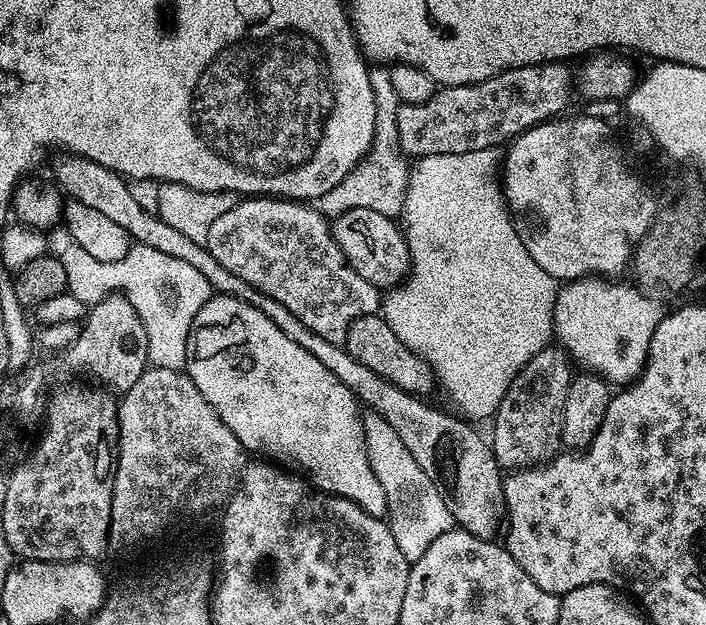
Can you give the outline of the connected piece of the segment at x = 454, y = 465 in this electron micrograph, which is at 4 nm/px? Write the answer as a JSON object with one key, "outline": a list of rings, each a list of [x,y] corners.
{"outline":[[[71,154],[61,157],[53,166],[52,172],[56,175],[55,183],[65,197],[97,209],[99,213],[115,221],[116,225],[122,226],[135,243],[151,246],[162,254],[170,254],[170,258],[182,258],[182,262],[190,262],[190,266],[197,267],[206,282],[210,282],[213,293],[233,296],[262,310],[262,314],[266,314],[278,326],[278,330],[282,330],[282,334],[294,338],[298,346],[310,350],[310,354],[314,354],[314,358],[318,358],[318,362],[322,362],[322,366],[326,366],[326,370],[330,370],[330,374],[334,374],[338,382],[342,382],[353,392],[357,401],[366,406],[369,404],[367,407],[371,411],[379,414],[390,426],[394,426],[394,430],[398,430],[398,438],[402,438],[406,450],[414,454],[414,462],[418,462],[418,466],[426,470],[426,478],[434,482],[453,521],[459,527],[483,540],[493,539],[497,535],[495,532],[501,531],[502,521],[506,516],[502,469],[494,458],[491,443],[485,437],[483,440],[471,428],[473,425],[467,419],[427,404],[427,399],[413,396],[412,393],[394,386],[386,378],[374,374],[370,366],[362,366],[362,362],[358,362],[358,358],[351,356],[343,346],[326,342],[326,338],[318,338],[318,334],[302,326],[302,322],[298,322],[298,318],[294,318],[294,314],[290,314],[290,310],[286,310],[282,302],[274,302],[274,298],[262,294],[254,286],[250,286],[250,282],[238,278],[238,274],[230,274],[230,270],[226,270],[226,266],[222,266],[222,262],[218,262],[218,258],[214,258],[214,254],[210,254],[205,245],[186,238],[181,231],[164,222],[157,213],[142,210],[142,206],[138,206],[138,202],[130,194],[129,181],[120,173],[90,158]]]}

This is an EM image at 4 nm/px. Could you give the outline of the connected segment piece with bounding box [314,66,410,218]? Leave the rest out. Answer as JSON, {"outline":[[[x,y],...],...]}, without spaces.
{"outline":[[[376,66],[371,69],[370,86],[374,90],[376,103],[376,133],[372,139],[372,151],[358,161],[354,170],[350,170],[350,174],[346,174],[346,178],[342,178],[342,182],[338,182],[334,190],[326,190],[326,194],[314,201],[316,211],[321,212],[326,218],[335,218],[346,210],[359,208],[378,210],[378,214],[386,214],[393,218],[399,217],[404,211],[410,160],[400,151],[398,142],[396,115],[401,106],[400,99],[398,94],[394,94],[387,67]]]}

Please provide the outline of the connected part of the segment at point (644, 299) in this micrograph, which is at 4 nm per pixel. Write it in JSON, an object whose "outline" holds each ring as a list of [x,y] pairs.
{"outline":[[[583,276],[580,280],[567,281],[556,293],[552,319],[555,343],[567,352],[569,361],[576,366],[581,364],[581,369],[604,377],[612,386],[627,385],[640,375],[644,363],[648,361],[650,338],[654,338],[654,330],[666,314],[666,308],[660,305],[663,303],[659,299],[653,298],[635,283],[620,282],[619,279],[603,276]]]}

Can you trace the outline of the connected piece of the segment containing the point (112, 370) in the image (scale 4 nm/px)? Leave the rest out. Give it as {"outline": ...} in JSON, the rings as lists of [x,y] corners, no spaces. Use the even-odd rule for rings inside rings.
{"outline":[[[103,296],[97,304],[87,309],[78,338],[64,349],[62,359],[70,371],[85,372],[96,379],[93,381],[117,393],[126,393],[149,367],[146,326],[142,326],[142,318],[138,318],[134,306],[125,296]]]}

